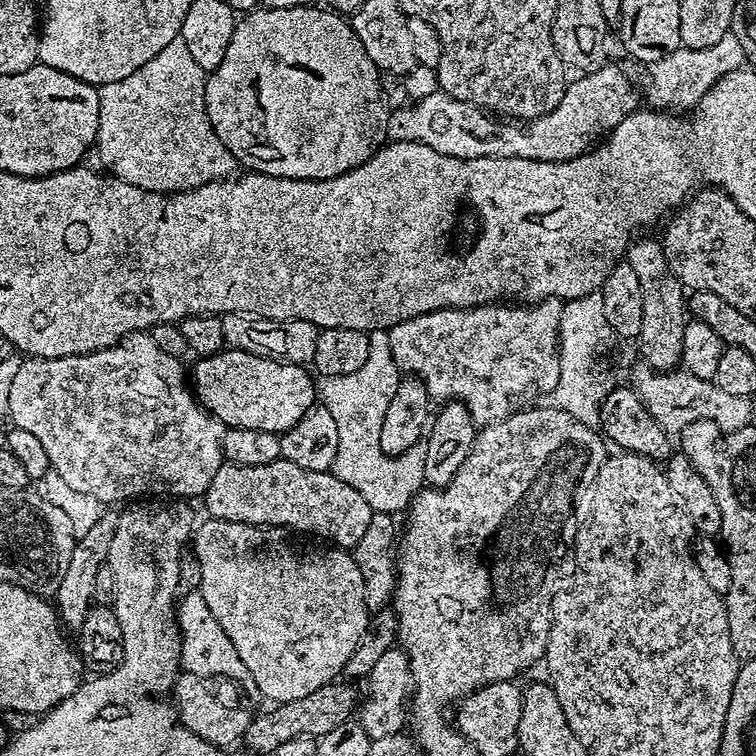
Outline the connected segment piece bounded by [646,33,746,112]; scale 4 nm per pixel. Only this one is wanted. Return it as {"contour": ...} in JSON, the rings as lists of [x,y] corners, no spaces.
{"contour":[[[731,33],[724,35],[717,45],[704,50],[690,50],[681,46],[649,69],[646,96],[653,103],[651,105],[660,110],[691,110],[717,81],[743,67],[745,62],[744,51]]]}

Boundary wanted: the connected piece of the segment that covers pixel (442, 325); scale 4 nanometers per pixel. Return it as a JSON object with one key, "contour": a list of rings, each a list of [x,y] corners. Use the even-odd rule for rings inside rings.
{"contour":[[[541,300],[538,304],[526,304],[523,306],[513,306],[511,303],[501,302],[498,304],[483,304],[481,308],[443,308],[437,312],[427,312],[421,316],[415,316],[406,322],[398,322],[393,328],[387,329],[390,354],[401,373],[407,374],[409,377],[416,377],[424,384],[433,401],[460,401],[468,408],[476,426],[494,424],[521,411],[529,403],[528,395],[531,392],[550,394],[558,386],[558,378],[560,377],[561,318],[562,304],[558,300]]]}

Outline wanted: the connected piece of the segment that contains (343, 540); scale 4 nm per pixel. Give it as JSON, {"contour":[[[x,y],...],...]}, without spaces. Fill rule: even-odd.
{"contour":[[[278,459],[266,466],[238,466],[227,462],[221,464],[218,474],[205,490],[202,503],[208,511],[207,515],[213,520],[226,522],[242,522],[265,528],[283,528],[289,533],[305,532],[308,536],[317,536],[317,541],[327,542],[329,545],[345,550],[355,549],[358,538],[366,534],[366,526],[370,526],[372,507],[354,486],[346,486],[331,470],[315,472],[302,470],[302,466],[294,466],[294,462]]]}

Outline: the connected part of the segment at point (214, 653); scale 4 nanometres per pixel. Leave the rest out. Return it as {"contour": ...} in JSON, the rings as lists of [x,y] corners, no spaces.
{"contour":[[[199,590],[180,596],[176,621],[180,623],[180,662],[184,672],[189,672],[201,678],[208,676],[225,676],[232,684],[237,684],[248,696],[260,696],[254,678],[250,678],[250,670],[238,658],[238,650],[234,650],[234,642],[226,638],[226,630],[218,626],[218,618],[210,614],[210,606],[202,598]]]}

